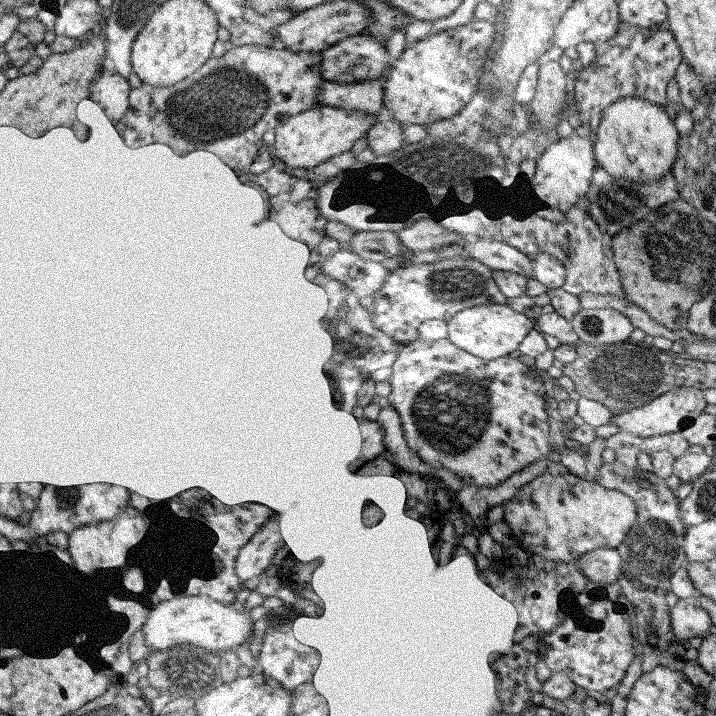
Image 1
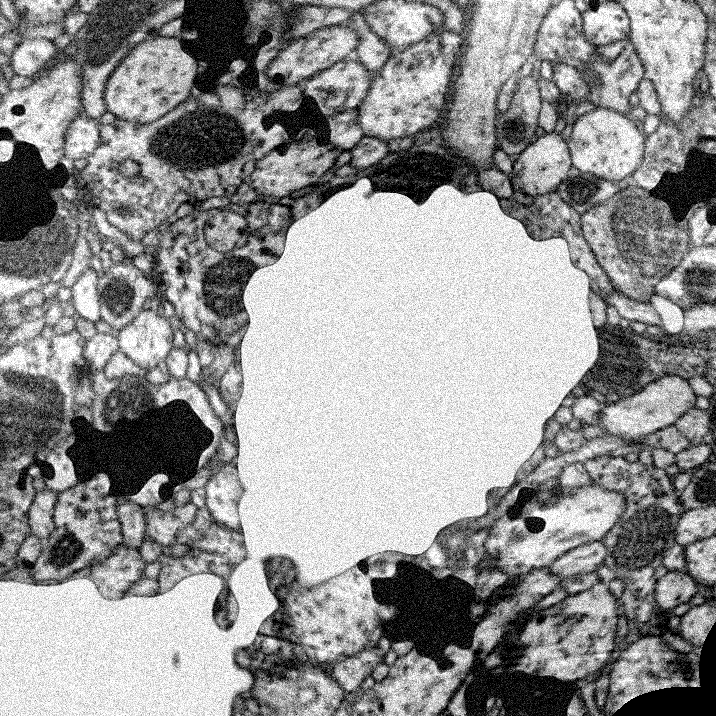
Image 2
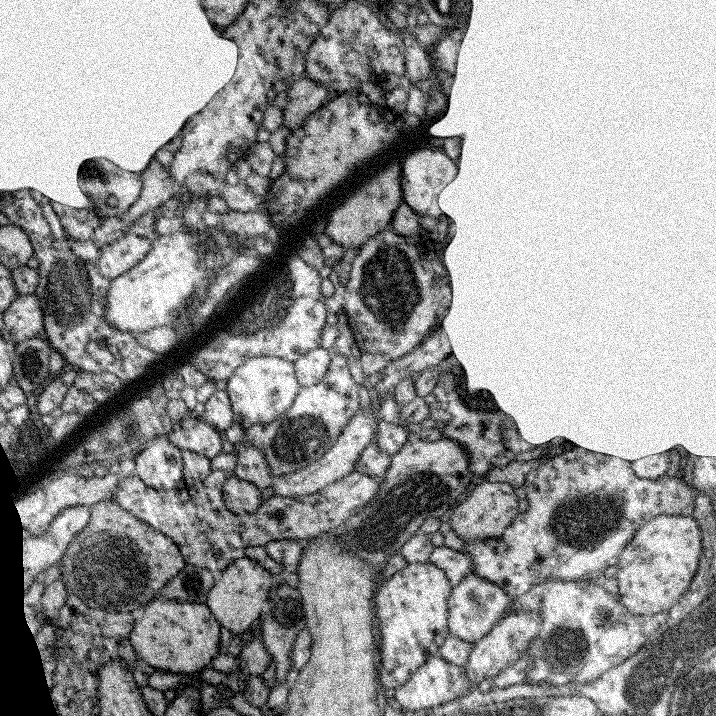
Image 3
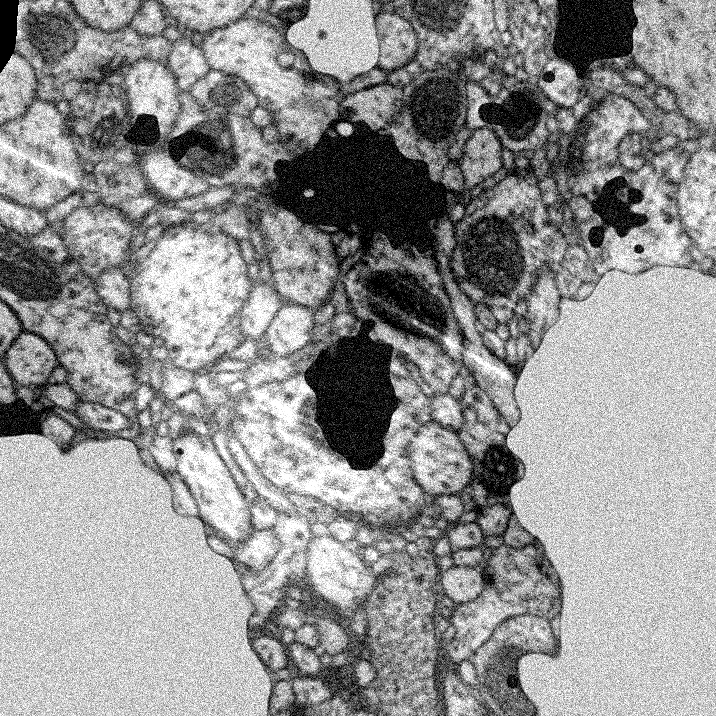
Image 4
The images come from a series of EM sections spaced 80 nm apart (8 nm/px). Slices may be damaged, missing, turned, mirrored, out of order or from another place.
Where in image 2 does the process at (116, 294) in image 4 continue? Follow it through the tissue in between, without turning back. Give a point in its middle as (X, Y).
(348, 675)

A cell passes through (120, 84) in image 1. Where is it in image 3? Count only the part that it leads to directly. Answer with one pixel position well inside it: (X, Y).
(706, 470)

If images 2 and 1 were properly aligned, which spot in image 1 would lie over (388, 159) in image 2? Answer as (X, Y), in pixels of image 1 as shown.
(410, 146)

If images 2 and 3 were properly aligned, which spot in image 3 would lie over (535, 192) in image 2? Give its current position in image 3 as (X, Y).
(241, 562)

